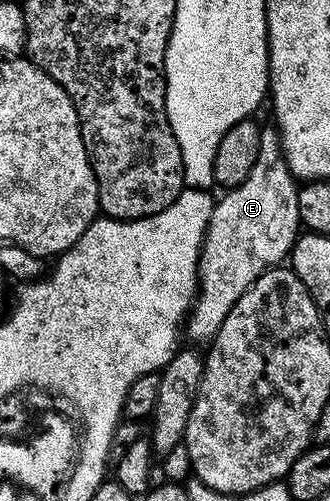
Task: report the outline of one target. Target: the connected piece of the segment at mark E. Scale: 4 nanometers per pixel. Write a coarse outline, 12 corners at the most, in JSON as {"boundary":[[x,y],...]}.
{"boundary":[[275,127],[217,199],[184,332],[211,341],[293,251],[299,183]]}

